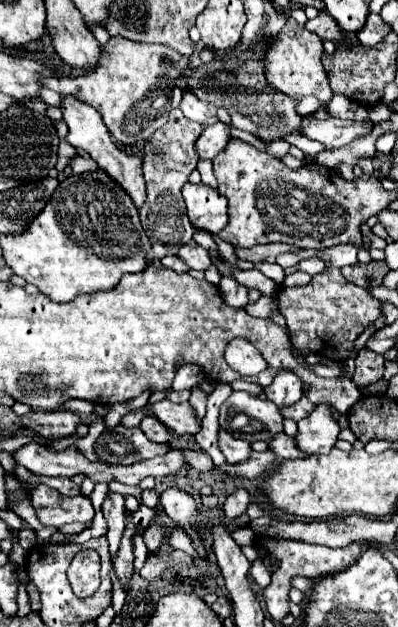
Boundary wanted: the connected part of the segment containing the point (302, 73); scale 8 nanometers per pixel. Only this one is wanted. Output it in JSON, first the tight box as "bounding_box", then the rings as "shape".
{"bounding_box":[264,19,332,119],"shape":[[[290,19],[284,29],[278,33],[278,39],[274,39],[274,43],[268,47],[264,63],[266,63],[266,79],[272,87],[276,87],[280,93],[288,95],[294,103],[298,103],[298,99],[302,97],[316,97],[318,101],[322,101],[322,107],[310,115],[306,115],[308,119],[330,119],[332,115],[326,111],[328,101],[332,99],[332,91],[326,79],[326,71],[322,67],[322,55],[324,55],[324,47],[322,47],[322,39],[306,29],[302,29],[294,19]]]}

